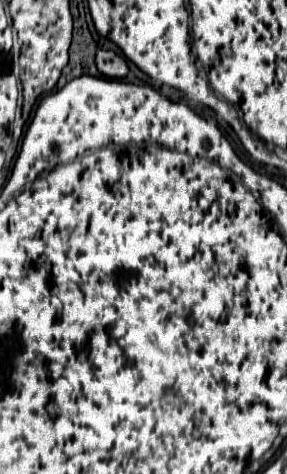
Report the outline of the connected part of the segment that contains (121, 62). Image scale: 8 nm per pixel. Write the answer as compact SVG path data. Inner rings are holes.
M110 50L96 52L96 66L108 78L124 78L128 74L126 58L116 52L110 52Z

